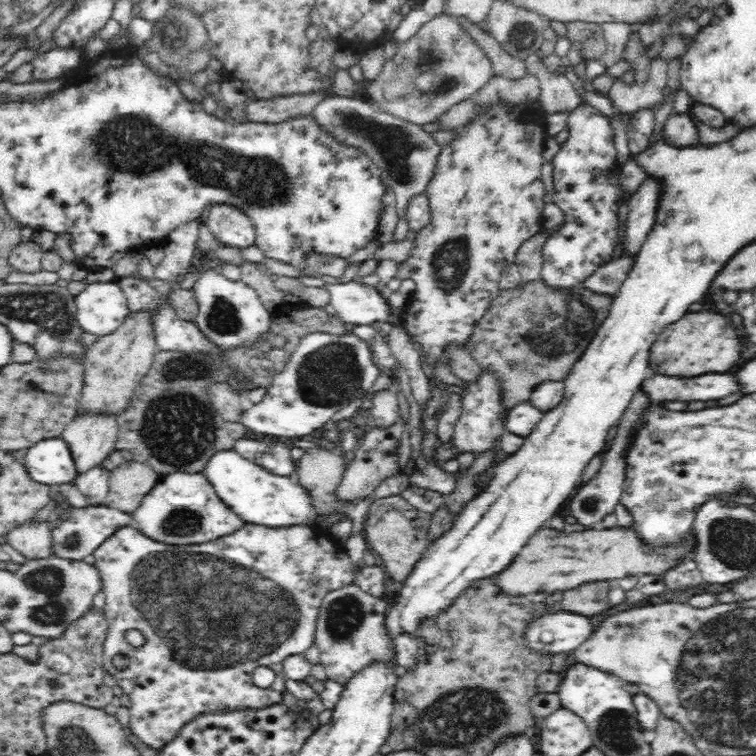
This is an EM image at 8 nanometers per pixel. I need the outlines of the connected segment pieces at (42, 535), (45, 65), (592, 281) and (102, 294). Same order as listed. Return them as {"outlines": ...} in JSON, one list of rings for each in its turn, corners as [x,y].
{"outlines":[[[[51,520],[25,522],[12,531],[8,531],[6,543],[29,560],[48,558],[52,550],[51,525]]],[[[59,48],[42,52],[31,63],[32,80],[49,81],[58,79],[64,72],[78,68],[81,62],[81,49]]],[[[624,257],[610,260],[602,265],[592,277],[582,281],[580,285],[584,290],[593,294],[613,297],[628,277],[633,260],[634,258]]],[[[116,280],[90,283],[75,296],[76,322],[81,331],[94,336],[114,334],[127,319],[129,310]]]]}

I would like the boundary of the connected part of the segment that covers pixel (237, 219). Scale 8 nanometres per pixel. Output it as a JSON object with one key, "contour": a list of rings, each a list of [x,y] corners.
{"contour":[[[228,203],[212,205],[204,224],[217,240],[227,246],[237,249],[255,244],[252,219],[234,205]]]}

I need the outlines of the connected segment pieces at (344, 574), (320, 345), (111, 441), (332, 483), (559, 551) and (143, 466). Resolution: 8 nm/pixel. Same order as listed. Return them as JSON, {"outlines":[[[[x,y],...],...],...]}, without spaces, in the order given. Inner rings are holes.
{"outlines":[[[[300,523],[282,528],[264,528],[264,526],[254,526],[254,524],[246,524],[244,528],[240,528],[238,532],[224,536],[220,540],[214,542],[206,542],[203,544],[192,544],[192,546],[178,547],[158,543],[148,536],[140,533],[133,525],[122,525],[112,536],[108,536],[96,551],[95,565],[102,575],[104,581],[105,595],[105,616],[107,621],[107,629],[103,640],[103,663],[106,673],[112,675],[118,686],[123,688],[123,692],[130,698],[130,721],[128,726],[132,734],[143,742],[145,746],[161,749],[165,744],[168,744],[176,735],[177,732],[189,720],[197,717],[200,712],[208,712],[208,708],[218,709],[237,709],[240,707],[265,707],[272,703],[282,702],[285,690],[284,681],[287,679],[284,676],[283,660],[287,656],[302,654],[312,646],[315,642],[315,630],[319,613],[322,608],[323,598],[328,594],[344,588],[352,584],[357,573],[356,565],[352,562],[350,556],[346,552],[345,546],[335,542],[334,538],[320,528],[316,524]],[[122,654],[128,658],[128,666],[126,668],[118,668],[114,664],[114,658]],[[258,666],[266,666],[270,668],[276,678],[274,682],[267,688],[261,688],[254,685],[252,682],[252,671]]],[[[350,329],[346,333],[311,332],[300,340],[284,366],[275,373],[262,401],[244,411],[240,422],[255,436],[295,440],[309,438],[318,428],[330,422],[336,412],[340,412],[350,402],[361,399],[362,394],[372,390],[378,376],[380,368],[374,364],[372,346],[360,336],[352,334]]],[[[77,414],[60,437],[69,448],[76,475],[86,475],[104,462],[115,450],[116,416],[111,414]]],[[[324,447],[306,449],[299,459],[295,480],[308,490],[318,514],[326,517],[348,512],[334,497],[345,468],[342,454]]],[[[548,525],[538,529],[536,534],[532,534],[528,538],[528,542],[524,544],[524,548],[517,552],[517,555],[508,563],[508,566],[493,574],[489,580],[493,586],[497,586],[503,594],[510,596],[522,596],[526,594],[552,594],[552,592],[564,592],[570,588],[576,588],[584,582],[592,582],[592,580],[610,580],[610,578],[622,578],[626,574],[660,574],[664,572],[664,568],[668,568],[668,564],[672,564],[672,556],[676,554],[692,554],[692,549],[696,541],[691,537],[690,541],[677,545],[674,549],[648,549],[636,537],[636,533],[632,528],[618,527],[614,529],[584,529],[571,534],[564,531],[553,530]]],[[[136,460],[126,461],[110,471],[108,478],[109,494],[104,506],[131,516],[140,507],[143,502],[142,498],[154,488],[156,480],[158,480],[156,472],[147,463]]]]}

